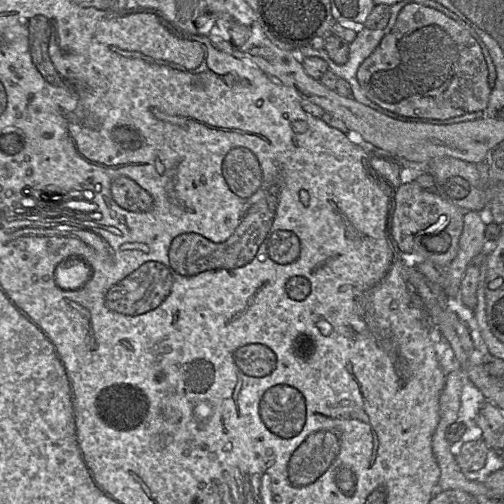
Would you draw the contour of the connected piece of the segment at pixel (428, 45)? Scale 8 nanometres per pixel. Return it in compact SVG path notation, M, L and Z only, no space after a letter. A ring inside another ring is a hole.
M416 3L407 4L400 11L391 31L359 66L357 79L372 102L396 114L414 118L447 120L486 110L492 92L487 63L475 38L442 12Z

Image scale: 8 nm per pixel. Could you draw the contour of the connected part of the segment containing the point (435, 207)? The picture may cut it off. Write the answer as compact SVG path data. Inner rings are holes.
M416 181L401 184L395 193L395 211L392 234L400 253L406 260L421 262L427 260L442 268L447 268L458 253L459 238L463 230L465 211L444 200L437 193L430 193ZM449 236L449 247L441 252L439 238Z

